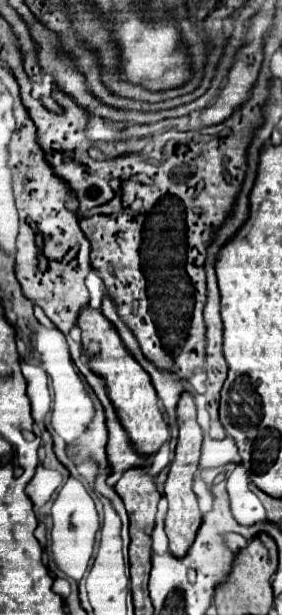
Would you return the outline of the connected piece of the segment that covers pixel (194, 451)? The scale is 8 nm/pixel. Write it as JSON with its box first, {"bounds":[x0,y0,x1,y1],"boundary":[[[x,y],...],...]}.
{"bounds":[165,393,203,557],"boundary":[[[189,393],[181,395],[181,401],[177,405],[177,425],[179,425],[179,441],[175,449],[175,461],[171,463],[171,471],[165,483],[165,497],[169,501],[169,511],[165,517],[165,533],[169,537],[169,549],[175,557],[185,557],[189,547],[193,545],[193,539],[197,535],[197,527],[203,523],[203,515],[197,507],[197,497],[193,493],[193,479],[199,467],[199,455],[201,455],[201,429],[197,425],[197,409],[193,403],[193,397]]]}

